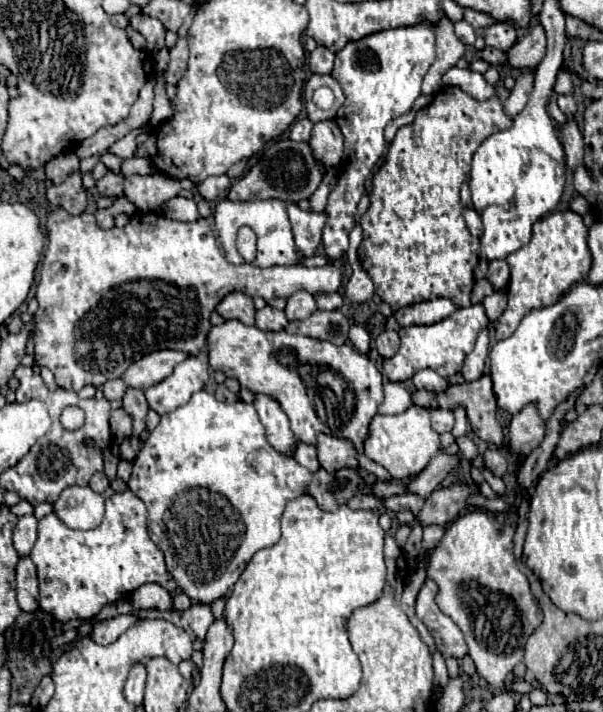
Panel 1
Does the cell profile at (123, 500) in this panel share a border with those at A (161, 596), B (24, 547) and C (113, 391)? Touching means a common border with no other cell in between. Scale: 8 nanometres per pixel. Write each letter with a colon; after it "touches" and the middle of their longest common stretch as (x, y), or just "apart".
A: touches (151, 582)
B: touches (35, 539)
C: apart

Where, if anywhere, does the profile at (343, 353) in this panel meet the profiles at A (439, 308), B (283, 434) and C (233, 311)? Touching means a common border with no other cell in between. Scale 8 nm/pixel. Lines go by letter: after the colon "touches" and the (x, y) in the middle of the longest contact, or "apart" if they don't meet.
A: apart
B: touches (282, 411)
C: touches (241, 322)

